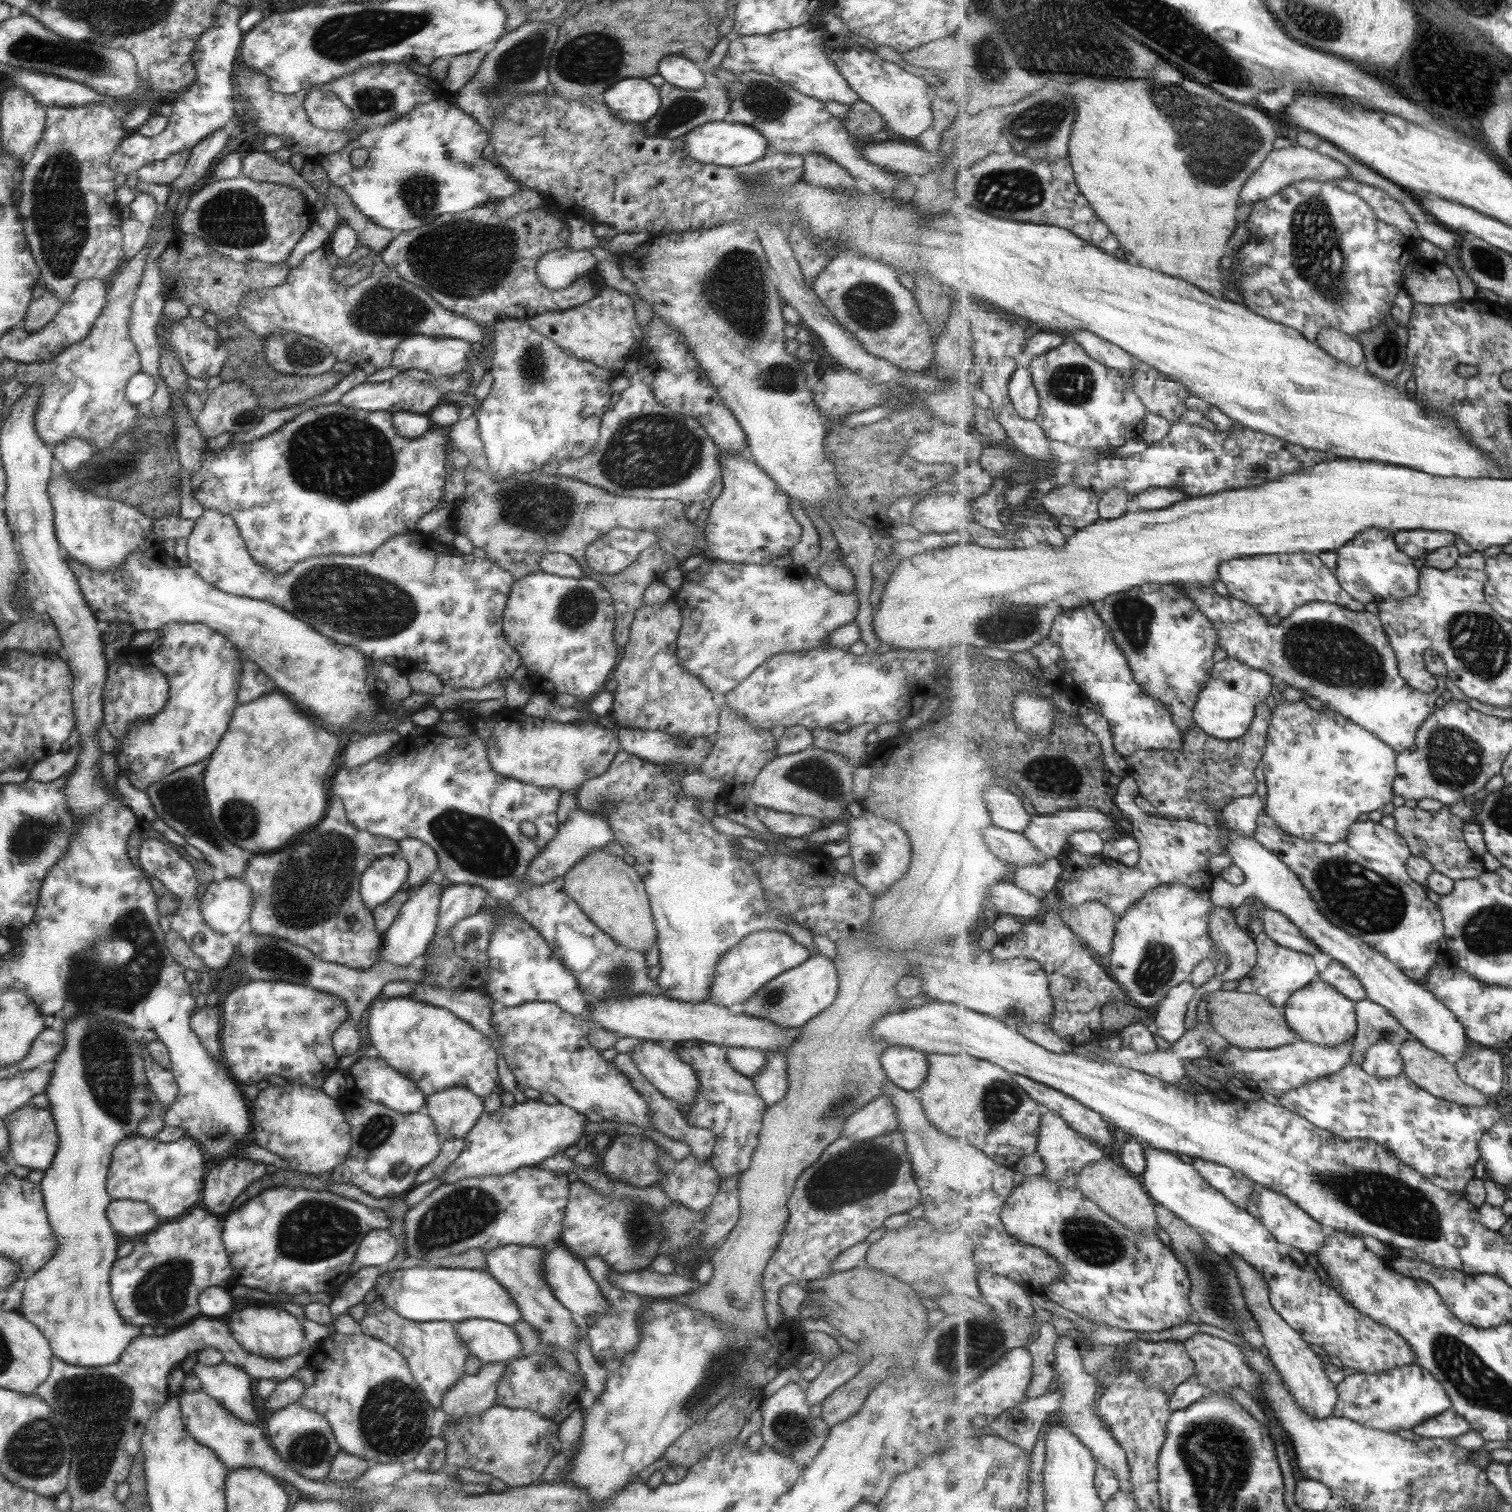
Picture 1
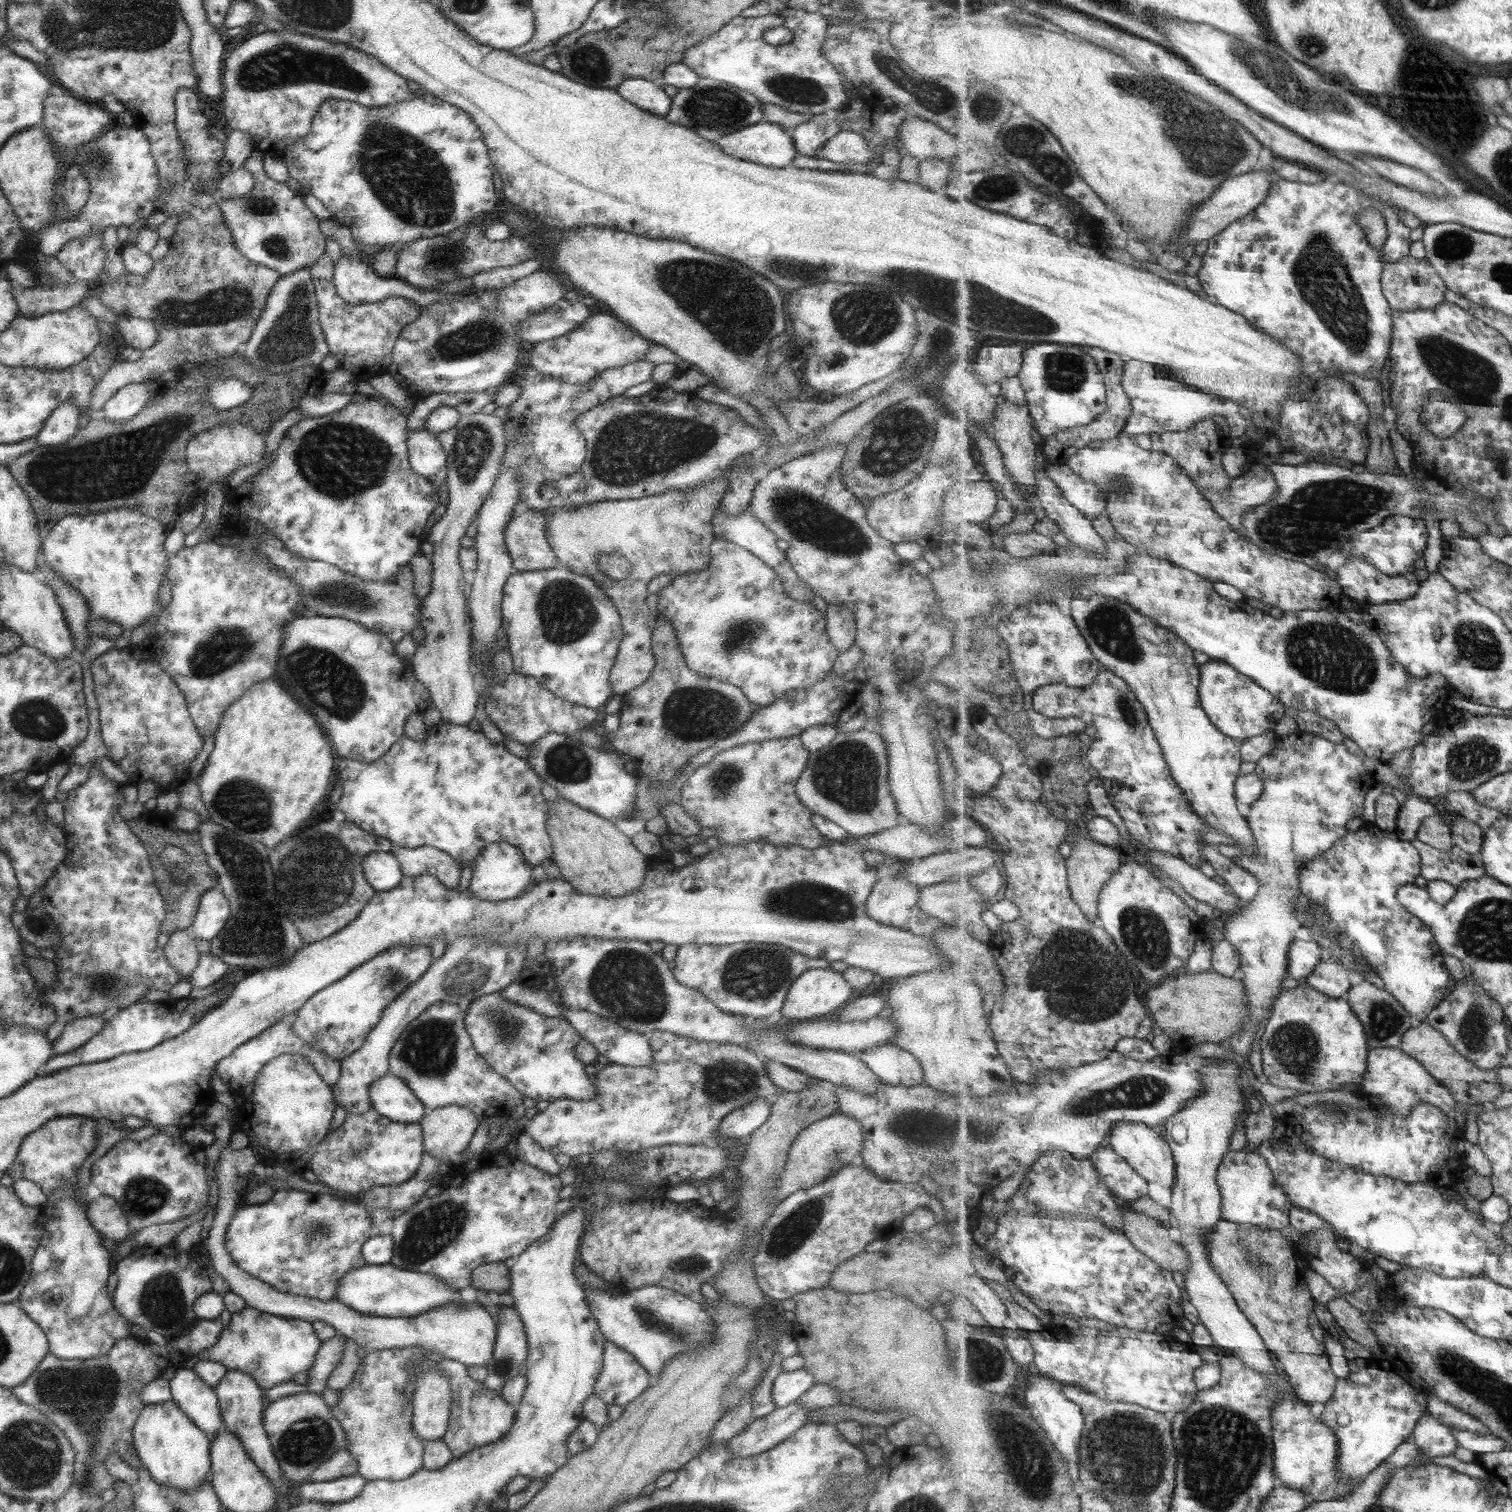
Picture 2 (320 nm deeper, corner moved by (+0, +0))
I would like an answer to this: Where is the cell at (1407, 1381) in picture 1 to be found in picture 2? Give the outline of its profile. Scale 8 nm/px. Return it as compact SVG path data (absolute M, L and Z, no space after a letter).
M1373 1361L1347 1378L1339 1379L1335 1394L1318 1413L1338 1435L1340 1478L1362 1482L1397 1450L1397 1446L1411 1439L1419 1419L1429 1413L1429 1406L1427 1394L1413 1388L1388 1365Z

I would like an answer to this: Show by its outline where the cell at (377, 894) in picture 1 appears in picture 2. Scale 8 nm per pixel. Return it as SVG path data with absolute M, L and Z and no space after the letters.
M389 852L369 853L360 865L363 878L377 892L395 888L402 877L399 862Z

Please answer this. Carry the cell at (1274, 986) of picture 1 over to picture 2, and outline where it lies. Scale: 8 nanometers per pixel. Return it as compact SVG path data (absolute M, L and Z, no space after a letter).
M1295 939L1290 946L1289 976L1304 983L1321 962L1321 948L1318 942Z

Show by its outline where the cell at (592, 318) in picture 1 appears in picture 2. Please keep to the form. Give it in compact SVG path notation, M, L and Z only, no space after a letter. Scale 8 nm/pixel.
M593 309L590 317L569 334L533 344L529 352L529 367L543 377L581 386L591 382L603 370L643 359L650 345L651 342L619 322L609 312Z

